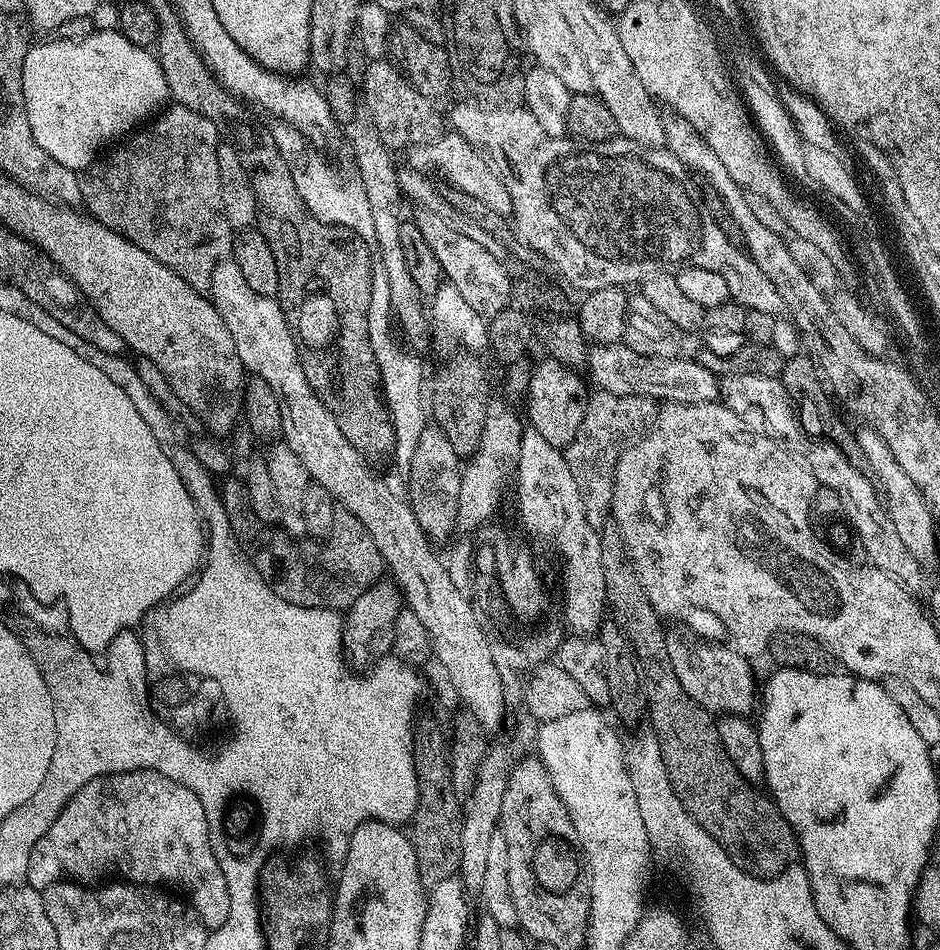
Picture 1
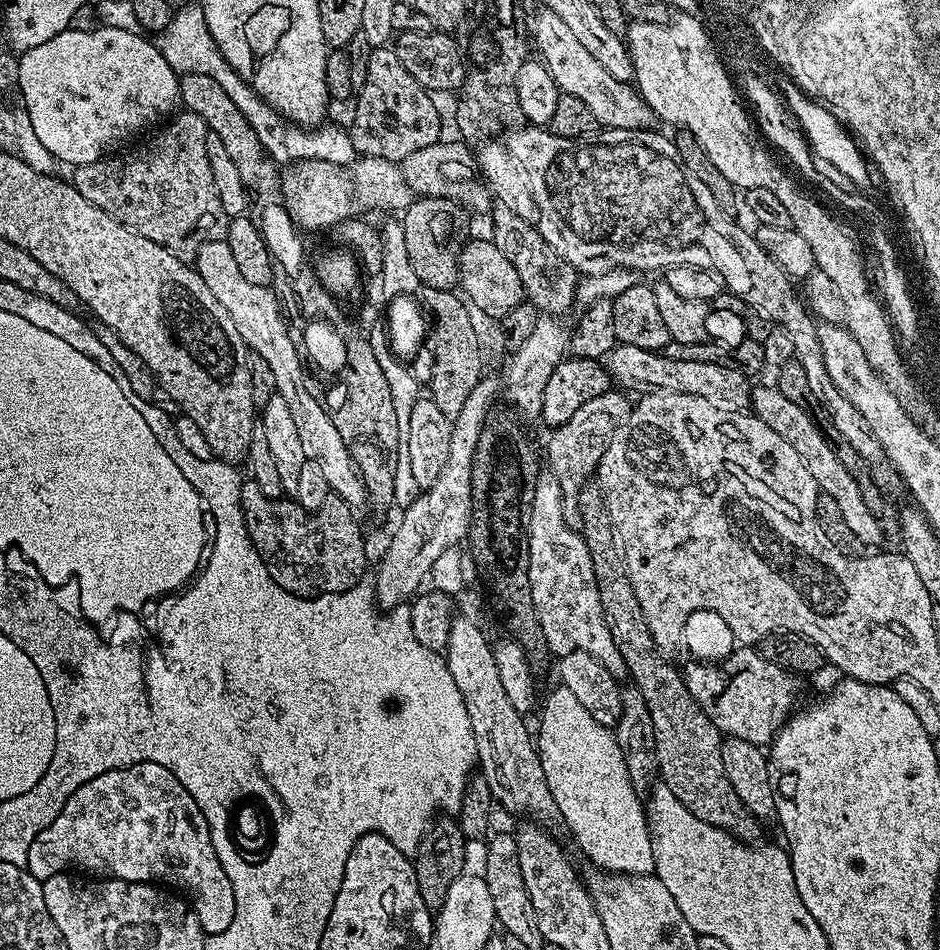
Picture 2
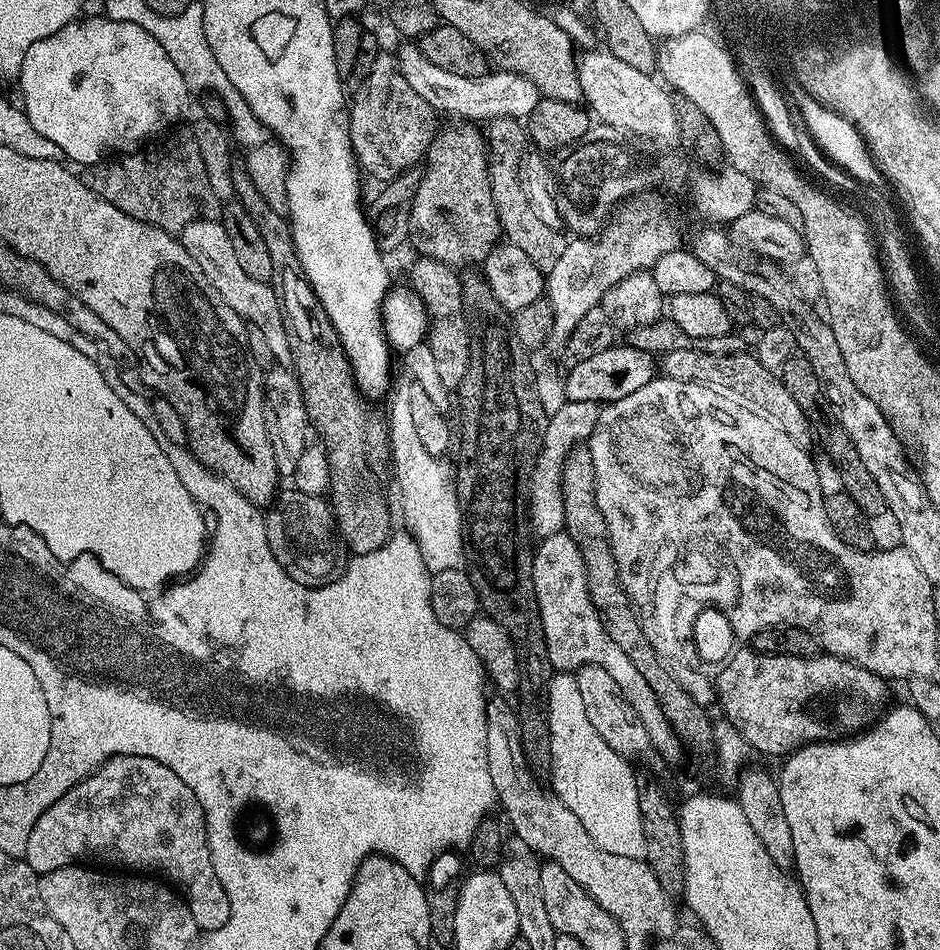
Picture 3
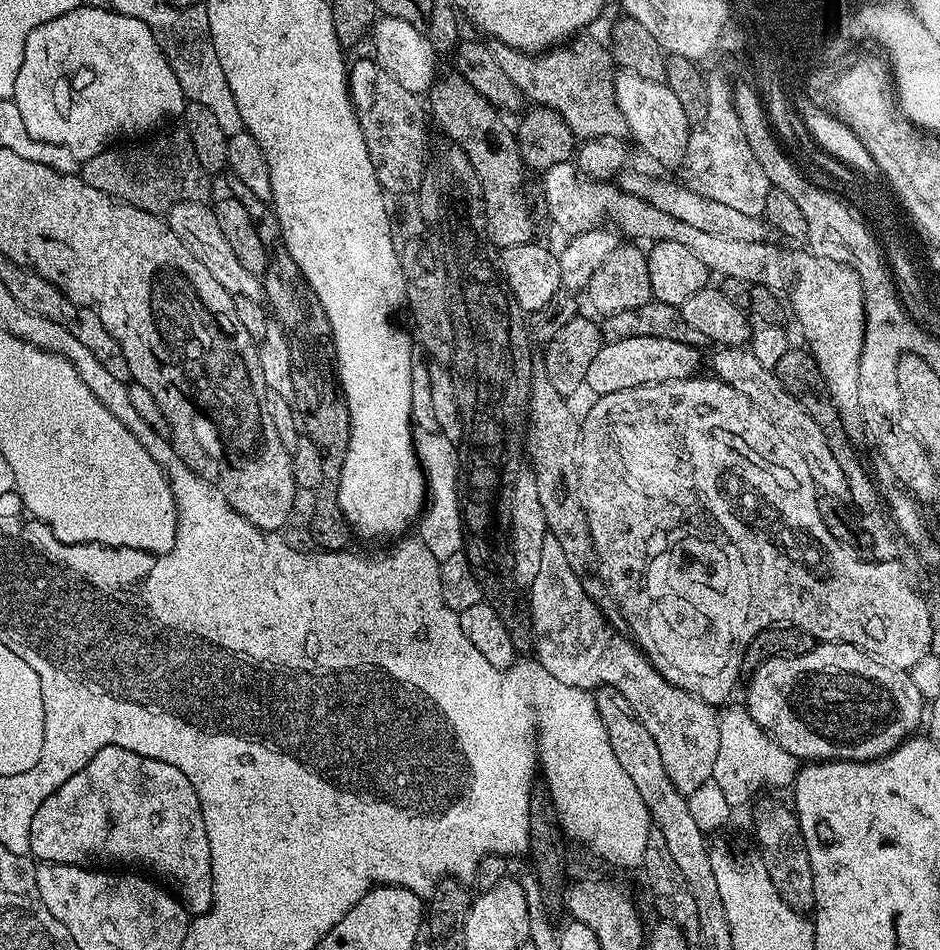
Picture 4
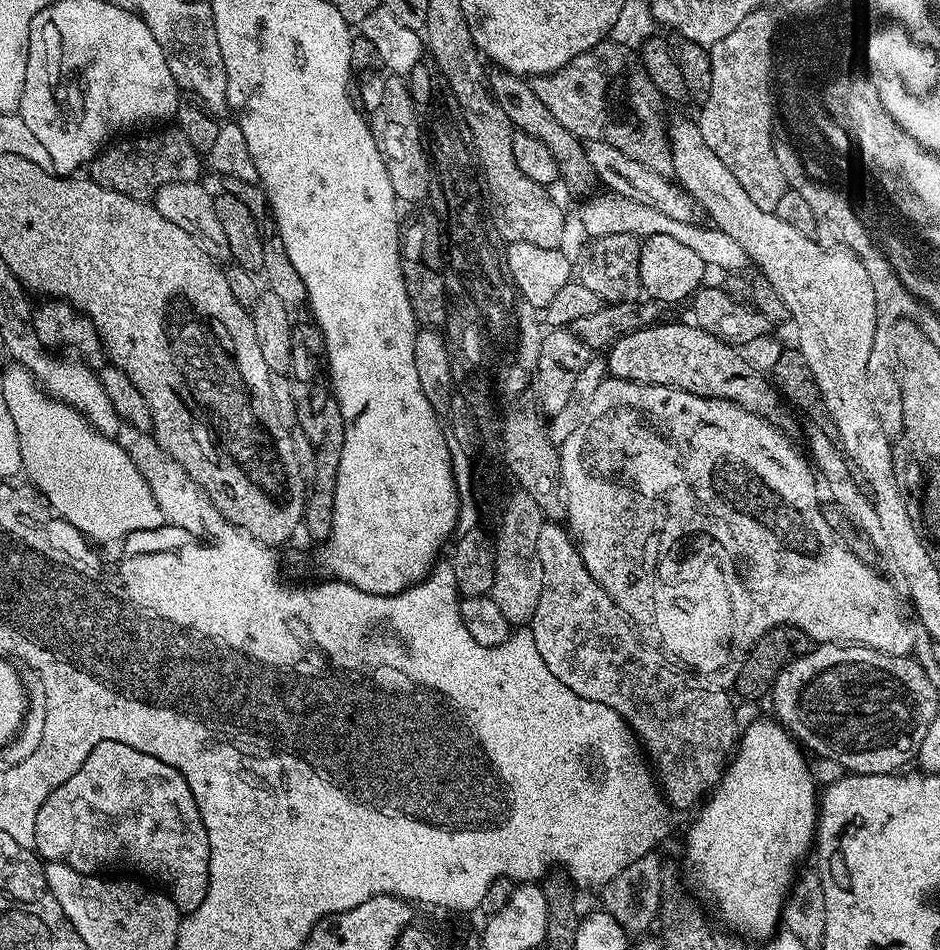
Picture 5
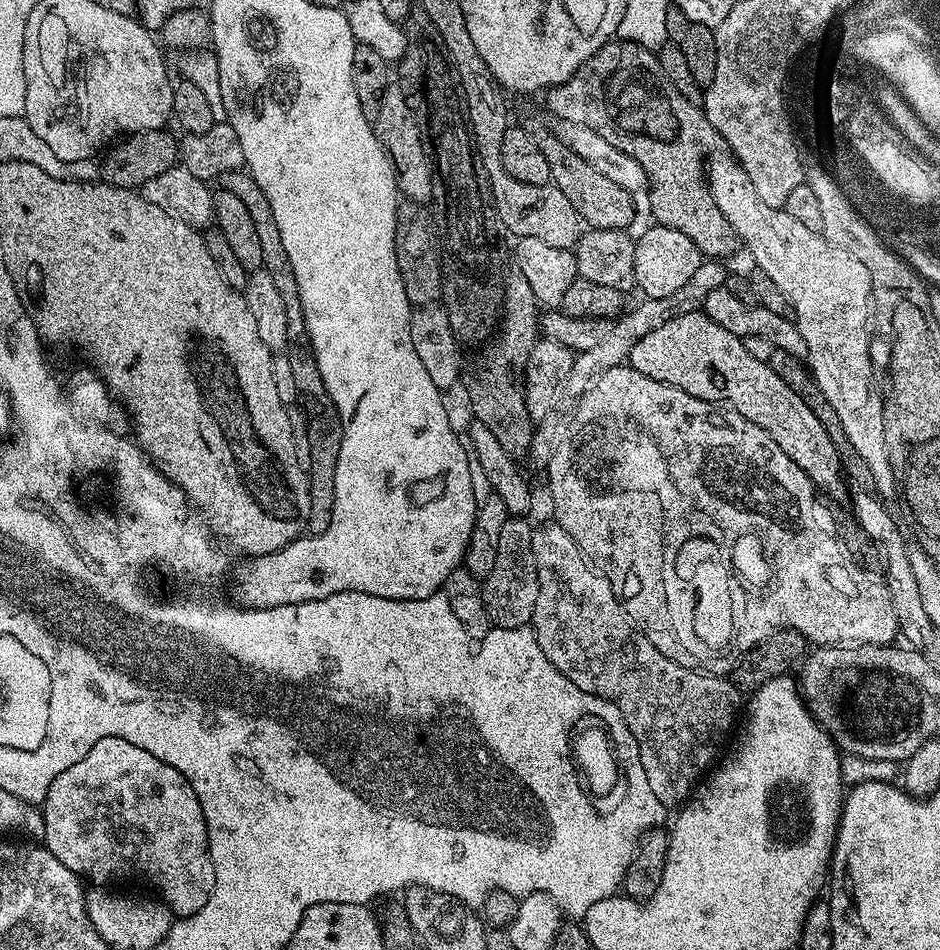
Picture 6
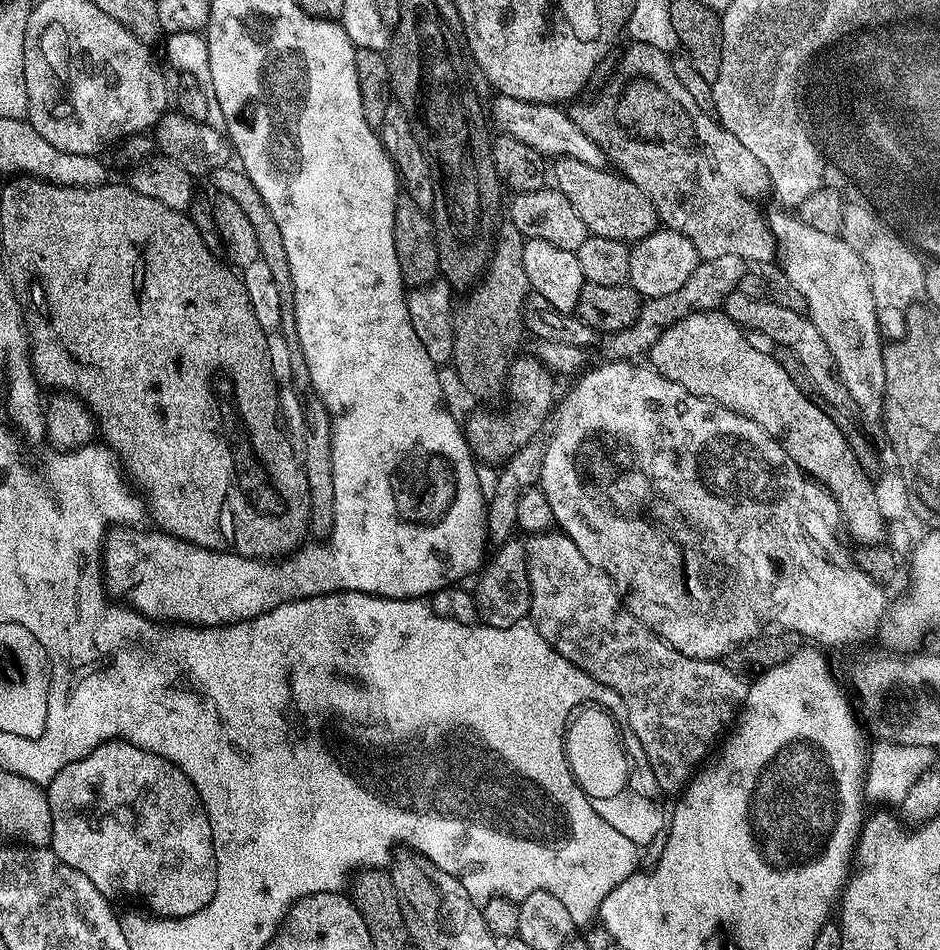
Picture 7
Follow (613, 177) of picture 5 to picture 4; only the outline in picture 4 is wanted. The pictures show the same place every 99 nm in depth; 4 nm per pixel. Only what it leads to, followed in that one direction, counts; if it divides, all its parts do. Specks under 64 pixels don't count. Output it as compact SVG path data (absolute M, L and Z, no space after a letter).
M626 170L619 175L618 186L623 192L631 194L636 198L642 198L652 207L660 208L661 211L674 216L685 224L695 226L709 234L716 234L721 238L738 239L739 242L767 241L769 239L770 228L759 216L751 214L741 214L739 210L734 210L731 206L723 205L721 200L710 200L704 195L698 194L690 186L662 180L648 176L636 170Z

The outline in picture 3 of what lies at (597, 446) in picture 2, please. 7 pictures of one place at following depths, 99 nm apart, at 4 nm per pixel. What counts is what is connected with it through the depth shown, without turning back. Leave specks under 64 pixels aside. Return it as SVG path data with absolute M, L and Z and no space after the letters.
M568 400L556 413L547 417L551 427L544 431L542 450L534 462L528 491L526 523L531 535L536 538L554 536L564 532L564 494L561 480L564 466L578 442L587 441L598 422L601 405L594 402L574 402Z

